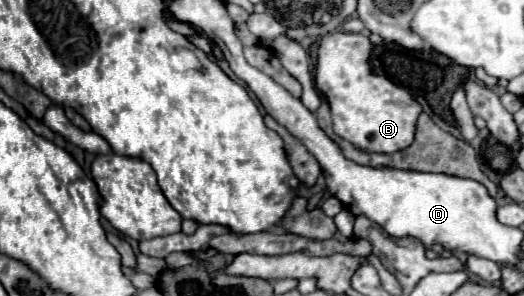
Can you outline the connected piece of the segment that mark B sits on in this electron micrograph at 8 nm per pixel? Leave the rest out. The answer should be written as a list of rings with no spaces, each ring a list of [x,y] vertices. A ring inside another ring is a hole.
[[[342,30],[322,36],[316,64],[316,86],[328,98],[334,132],[340,138],[346,138],[354,146],[368,152],[390,154],[406,148],[412,142],[416,118],[422,112],[422,106],[410,96],[408,90],[370,72],[370,52],[372,44],[368,36]]]

